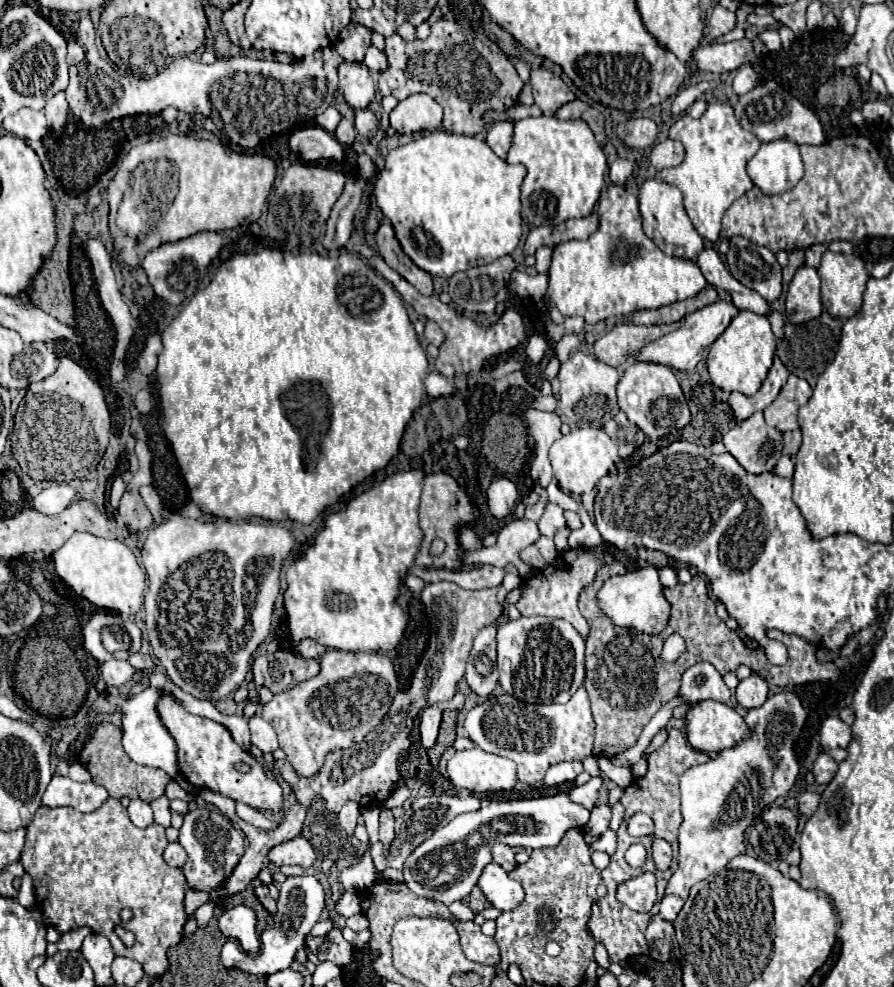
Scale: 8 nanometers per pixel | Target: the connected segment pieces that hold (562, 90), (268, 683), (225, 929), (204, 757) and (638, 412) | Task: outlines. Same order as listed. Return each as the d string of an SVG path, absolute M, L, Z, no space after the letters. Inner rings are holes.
M532 69L530 71L530 83L536 105L544 111L544 115L554 115L554 111L570 101L574 101L574 93L568 89L568 85L554 73L546 69Z
M274 651L262 653L252 663L254 683L268 687L272 693L282 693L296 683L318 675L320 661L318 659L302 659L290 651Z
M246 906L225 909L218 919L218 927L224 937L236 939L244 951L260 951L260 937L256 933L257 918L254 911Z
M162 693L158 699L158 715L162 723L166 725L168 733L174 737L178 747L178 773L192 783L196 789L210 789L220 795L226 795L238 803L246 803L254 809L264 809L272 813L282 811L282 787L276 779L266 775L266 769L262 763L258 763L248 751L244 751L238 743L234 743L232 733L206 717L192 715L184 709L182 703L178 703L170 693ZM244 761L250 765L248 773L236 771L236 763Z
M630 361L620 375L616 391L618 391L618 405L626 413L628 421L638 425L644 431L644 435L652 441L672 431L680 431L690 423L690 409L686 397L670 367L664 367L660 363Z

